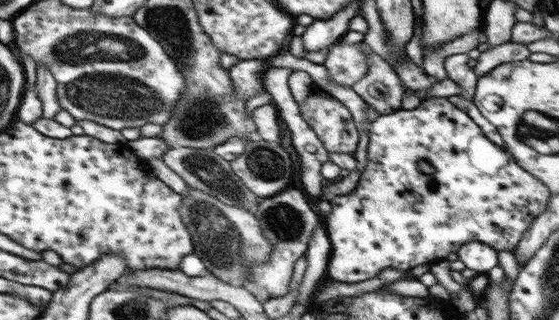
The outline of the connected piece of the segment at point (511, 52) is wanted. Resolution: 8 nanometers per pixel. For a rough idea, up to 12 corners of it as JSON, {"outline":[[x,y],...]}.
{"outline":[[525,44],[491,46],[472,63],[482,76],[502,63],[527,60]]}

